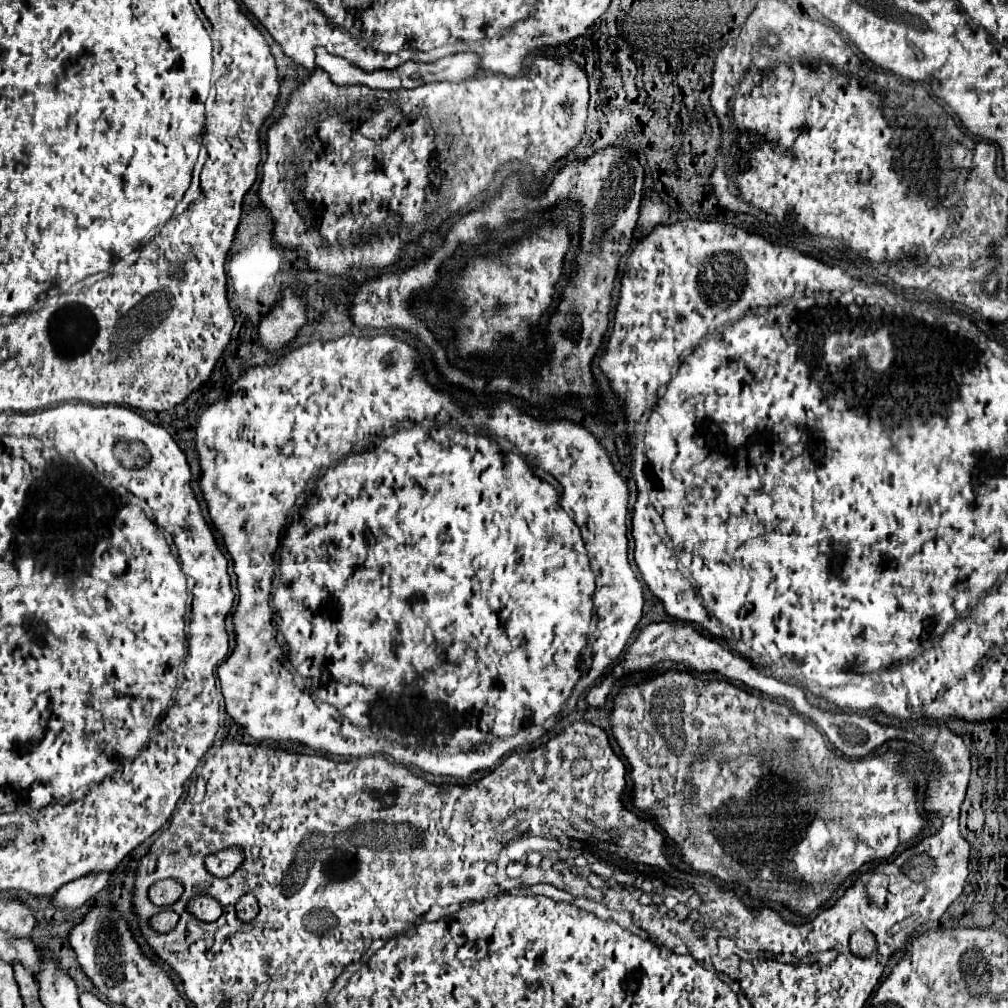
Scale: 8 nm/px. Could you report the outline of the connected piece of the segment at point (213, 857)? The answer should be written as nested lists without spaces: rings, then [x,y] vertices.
[[[229,846],[229,848],[223,848],[219,852],[209,854],[205,860],[205,866],[213,876],[227,878],[243,864],[243,860],[245,860],[243,848],[241,846]]]

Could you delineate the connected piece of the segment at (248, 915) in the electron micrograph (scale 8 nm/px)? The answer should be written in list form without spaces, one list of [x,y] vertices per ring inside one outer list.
[[[252,893],[243,894],[235,904],[235,912],[243,922],[250,922],[259,912],[255,896]]]

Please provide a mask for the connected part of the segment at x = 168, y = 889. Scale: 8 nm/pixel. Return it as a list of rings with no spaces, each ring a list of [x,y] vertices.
[[[165,879],[154,883],[149,890],[150,900],[157,906],[175,903],[184,892],[183,885],[175,879]]]

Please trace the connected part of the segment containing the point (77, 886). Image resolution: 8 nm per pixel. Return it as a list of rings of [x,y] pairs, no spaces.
[[[93,872],[93,874],[81,876],[81,878],[65,884],[53,896],[53,904],[57,908],[67,910],[67,912],[75,910],[75,908],[79,908],[83,904],[87,904],[91,898],[95,898],[107,886],[109,874],[111,872]]]

